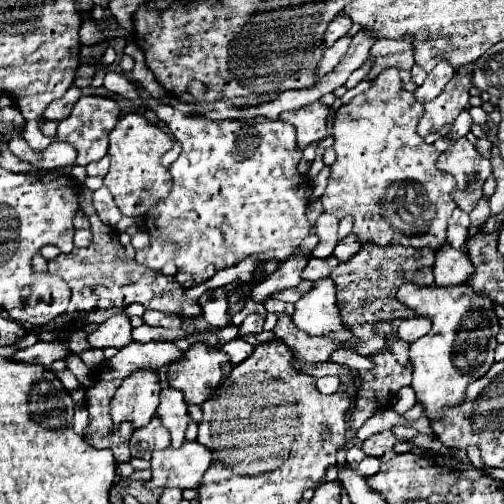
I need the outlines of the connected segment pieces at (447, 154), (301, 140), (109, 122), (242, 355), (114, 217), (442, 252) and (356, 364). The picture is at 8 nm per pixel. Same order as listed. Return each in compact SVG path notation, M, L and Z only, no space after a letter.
M463 137L439 155L437 169L455 177L457 185L451 197L459 209L471 213L481 199L481 187L485 179L491 175L491 163L483 159L473 143Z
M317 103L305 105L293 113L281 113L281 121L291 123L297 129L297 147L303 151L307 145L323 141L327 137L327 115L331 113L329 107Z
M81 97L73 113L63 119L57 127L57 141L67 141L77 149L77 159L75 165L89 165L93 161L99 161L99 157L105 157L107 147L109 147L109 133L115 129L117 121L121 117L121 109L113 99L107 97Z
M243 339L229 341L229 343L227 343L227 345L223 345L221 349L229 355L231 365L239 365L241 361L245 361L245 359L253 353L253 347L251 347L247 341L243 341Z
M102 186L99 191L93 193L93 201L95 201L95 209L97 209L101 221L107 223L107 225L111 225L111 227L115 227L117 221L119 221L123 215L119 213L119 207L115 205L111 193L105 189L105 186Z
M443 245L437 251L437 261L433 267L435 285L463 285L467 283L475 273L475 267L471 265L469 257L461 249L453 249L451 245Z
M335 349L333 355L329 357L329 361L335 361L339 365L347 365L351 369L371 369L373 367L369 357L363 357L353 349Z

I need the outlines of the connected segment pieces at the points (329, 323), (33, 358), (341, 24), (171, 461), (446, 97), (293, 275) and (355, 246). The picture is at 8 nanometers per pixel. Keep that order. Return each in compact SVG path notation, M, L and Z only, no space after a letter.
M331 279L315 281L315 287L295 303L293 323L307 335L323 335L337 343L357 343L359 339L343 325Z
M37 341L33 347L17 351L13 355L13 359L19 363L39 363L43 367L49 367L53 361L65 359L67 353L69 353L69 349L67 349L67 343L63 343L63 341L51 341L51 343Z
M337 15L331 23L329 23L329 27L327 27L327 31L325 31L325 35L323 35L323 47L331 47L337 39L341 39L343 35L347 35L347 31L351 29L351 21L347 21L347 17L343 17L343 15Z
M201 443L181 445L179 449L155 451L151 457L153 477L145 483L147 489L155 487L177 487L177 489L197 489L201 477L211 465L211 451Z
M457 73L435 101L429 101L423 105L425 113L417 125L417 133L425 137L431 133L431 129L441 129L447 123L453 123L469 103L471 87L473 85L469 79L469 73Z
M297 255L287 259L285 263L279 265L279 269L273 275L267 275L265 279L261 279L253 291L251 291L251 299L255 303L263 303L267 301L271 295L289 289L289 287L297 287L301 283L301 271L307 265L309 255Z
M349 235L349 237L345 237L343 241L337 243L337 247L335 247L335 251L333 251L333 257L337 257L341 263L345 263L345 261L349 261L359 249L361 249L359 241L355 241L355 237Z

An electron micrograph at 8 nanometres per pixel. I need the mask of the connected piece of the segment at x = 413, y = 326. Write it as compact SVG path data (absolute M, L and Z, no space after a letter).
M415 317L415 319L407 319L407 321L401 321L399 327L397 327L397 335L407 341L407 343L413 343L415 339L427 335L427 331L431 329L431 321L425 319L425 317Z

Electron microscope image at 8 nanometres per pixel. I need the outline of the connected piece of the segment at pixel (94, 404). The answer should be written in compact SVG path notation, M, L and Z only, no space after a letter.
M131 341L129 345L125 345L123 349L117 351L115 357L107 359L105 365L97 371L97 375L93 377L93 385L87 389L85 393L85 405L87 405L87 411L89 411L89 425L85 429L85 441L97 449L111 449L115 453L115 459L117 461L129 461L129 439L131 439L131 433L133 433L133 425L121 425L119 429L113 429L113 421L111 421L111 415L109 415L109 403L115 395L115 391L119 389L121 381L125 377L129 377L133 371L139 371L139 369L161 369L165 365L171 365L175 361L179 361L179 355L183 355L175 343L171 341L149 341L149 343L139 343L139 341Z

